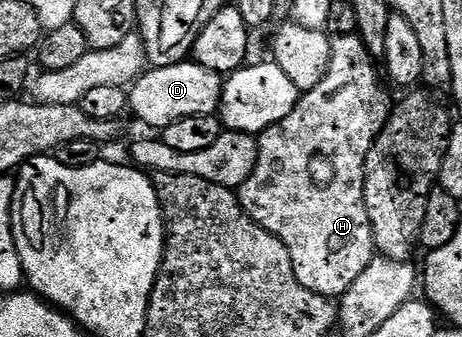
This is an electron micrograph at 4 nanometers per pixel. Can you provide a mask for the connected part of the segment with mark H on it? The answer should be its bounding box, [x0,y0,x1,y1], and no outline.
[240,35,392,298]

